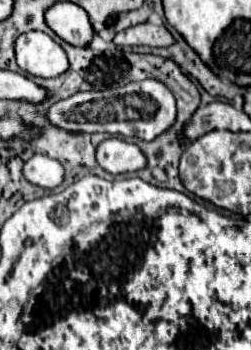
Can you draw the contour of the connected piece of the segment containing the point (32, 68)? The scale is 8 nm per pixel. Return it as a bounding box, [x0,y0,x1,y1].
[16,31,68,77]

